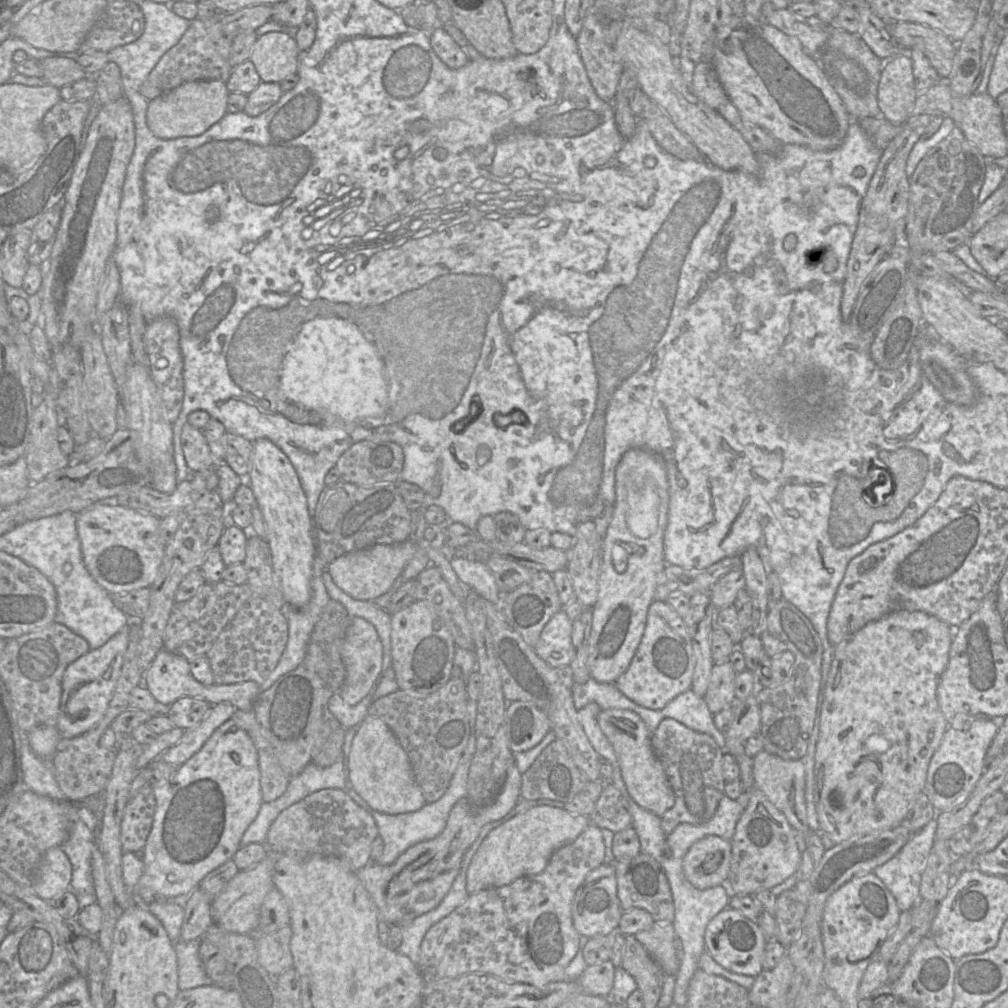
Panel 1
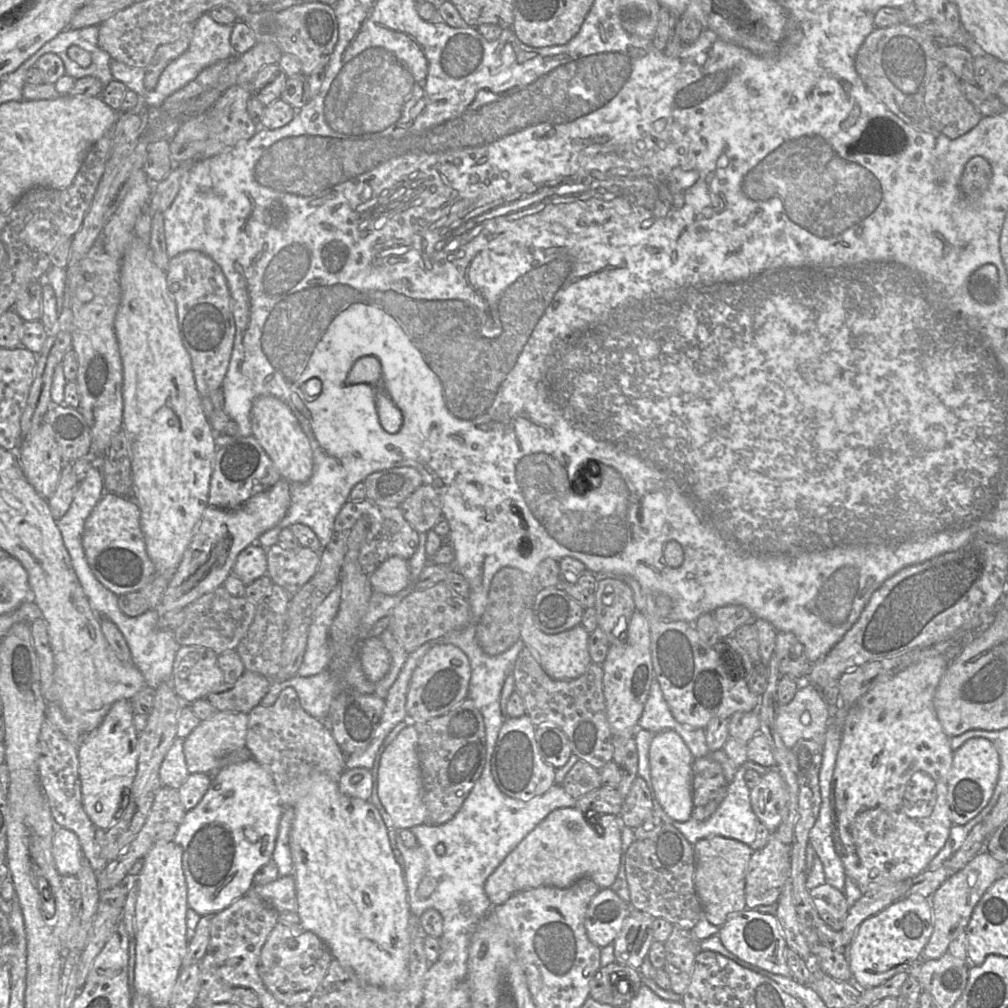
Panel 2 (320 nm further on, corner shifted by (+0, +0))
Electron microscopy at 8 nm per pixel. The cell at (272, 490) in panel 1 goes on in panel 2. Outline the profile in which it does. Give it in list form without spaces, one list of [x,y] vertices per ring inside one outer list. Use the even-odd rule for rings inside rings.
[[[263,395],[257,397],[250,411],[252,436],[265,450],[282,479],[289,483],[308,481],[313,471],[313,452],[310,441],[299,421],[282,400]]]

